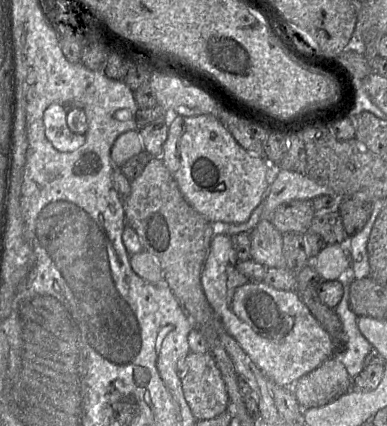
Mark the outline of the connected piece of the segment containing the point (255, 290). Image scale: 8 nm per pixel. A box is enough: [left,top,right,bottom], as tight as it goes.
[201,233,335,388]

